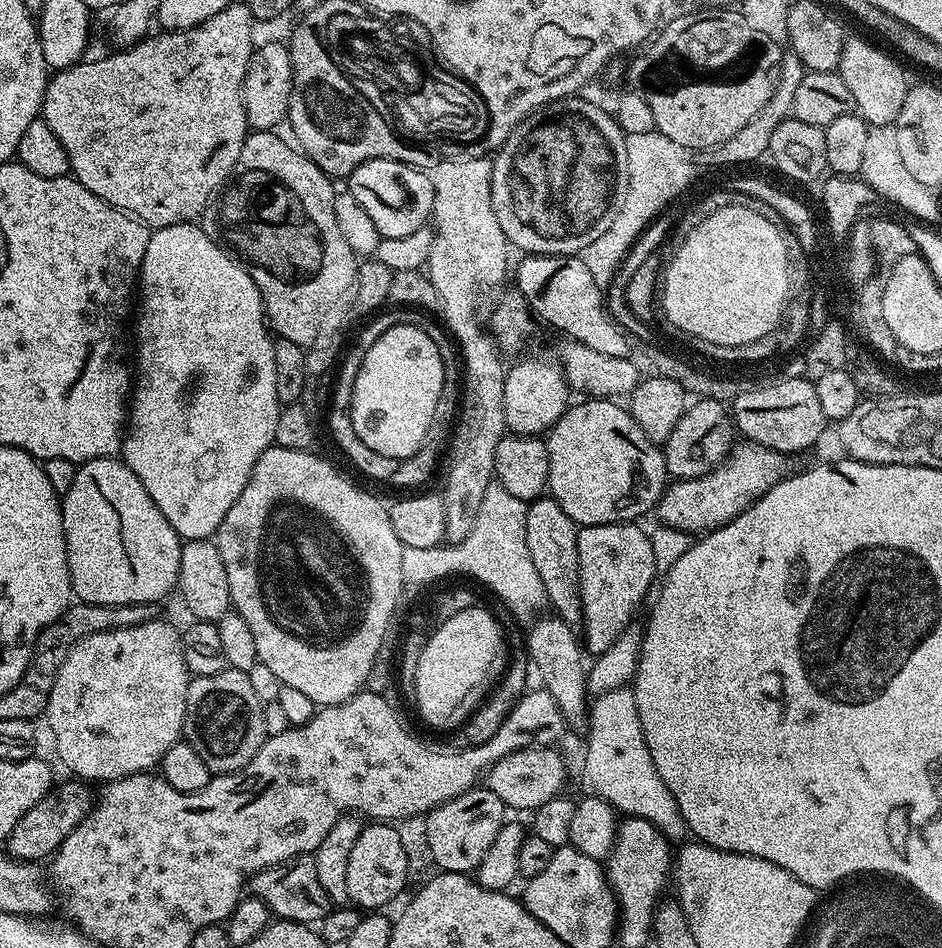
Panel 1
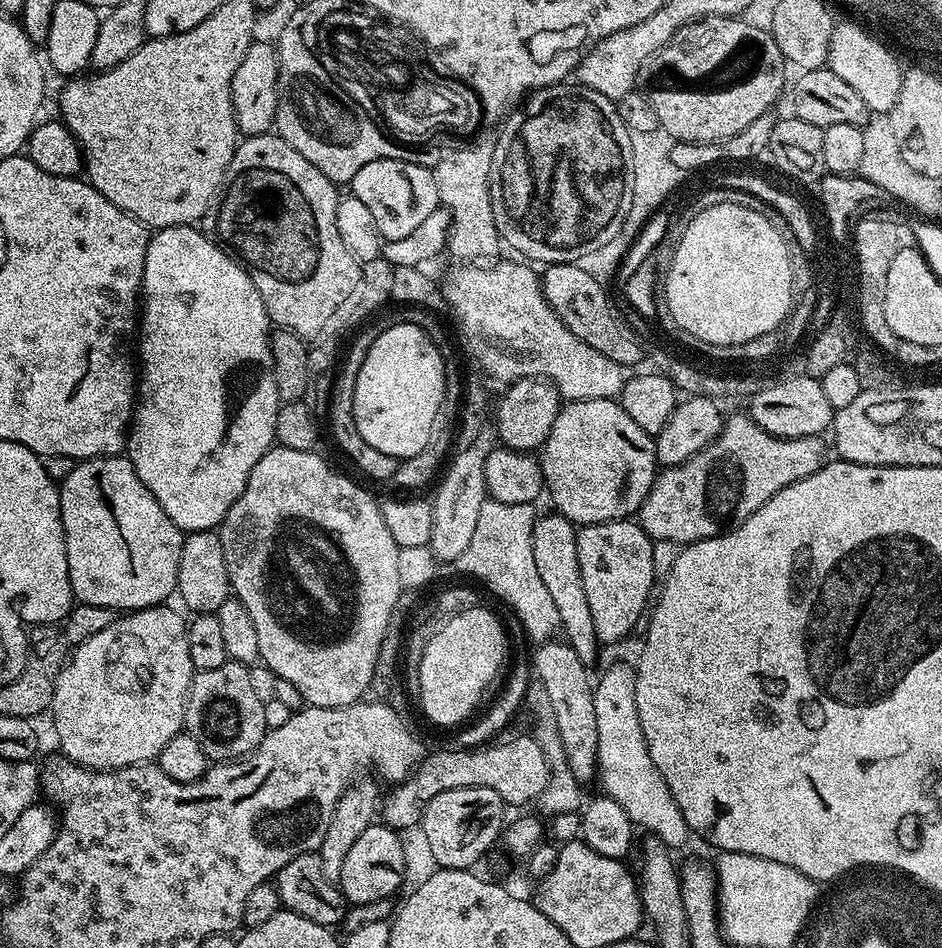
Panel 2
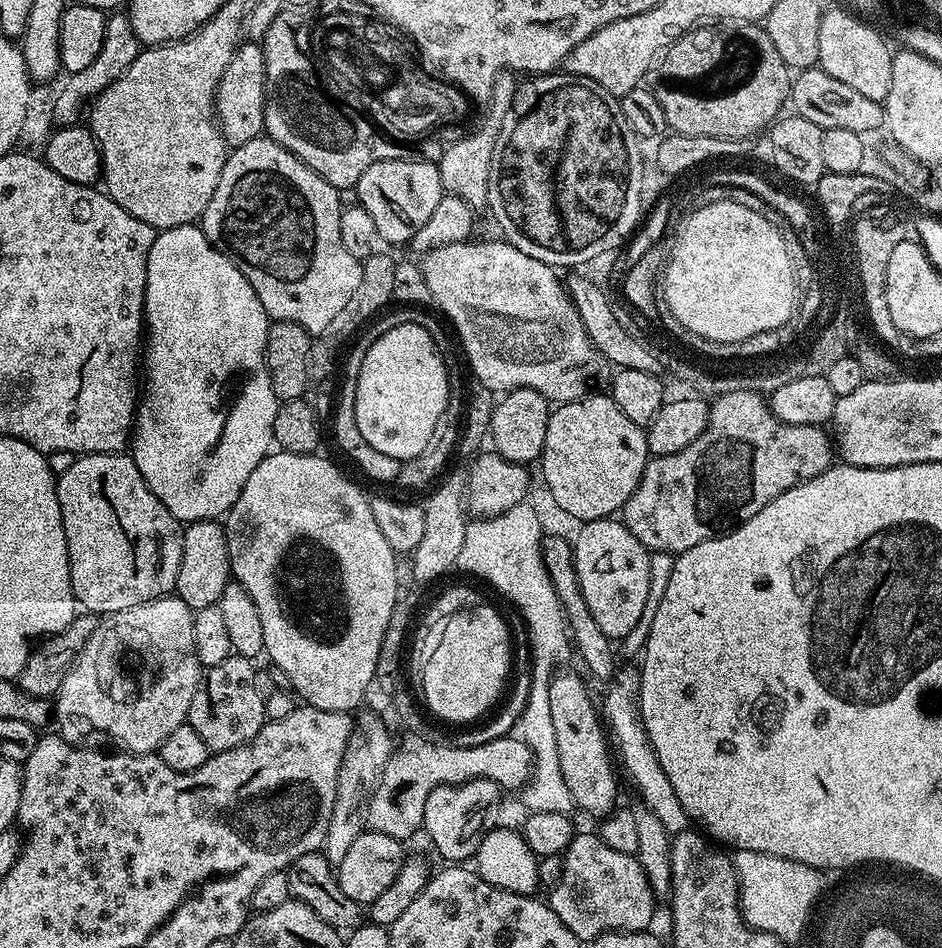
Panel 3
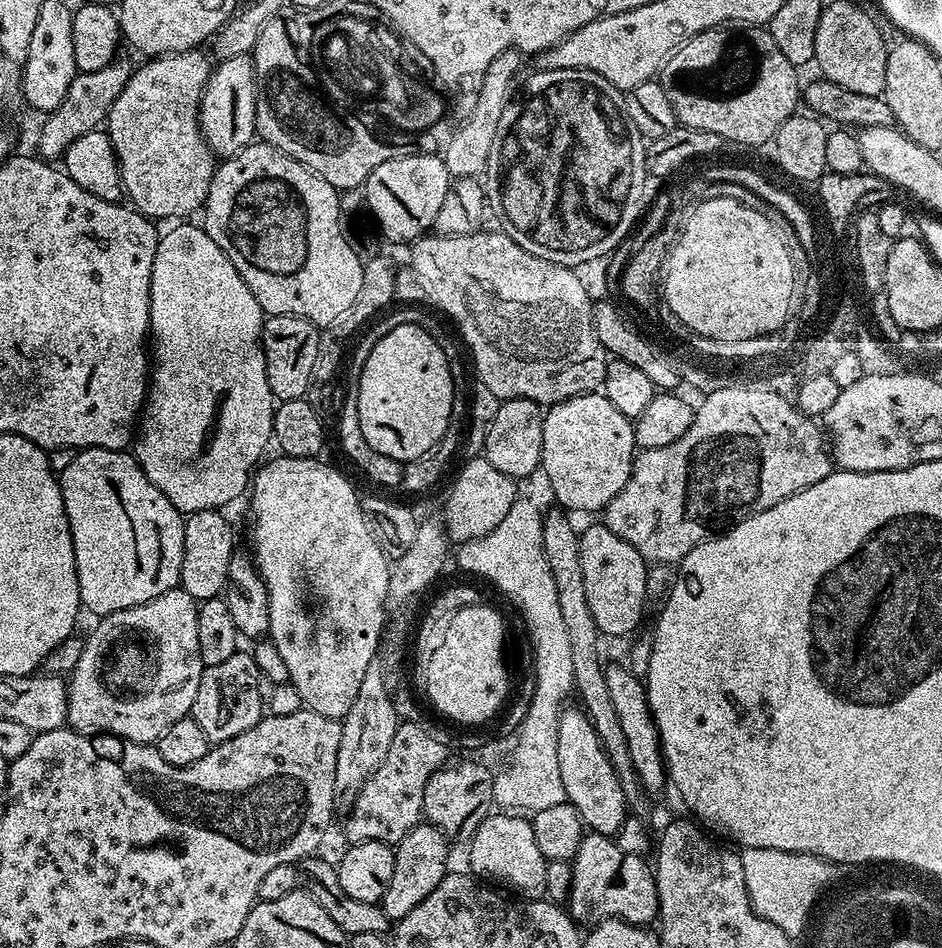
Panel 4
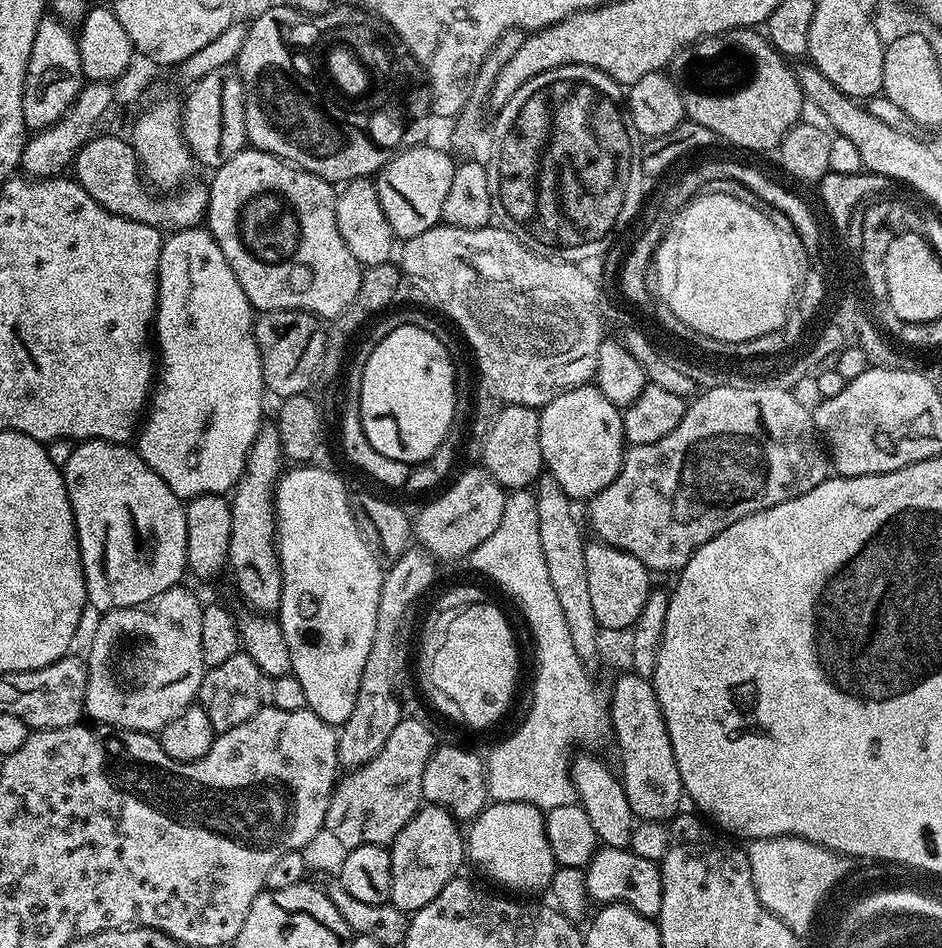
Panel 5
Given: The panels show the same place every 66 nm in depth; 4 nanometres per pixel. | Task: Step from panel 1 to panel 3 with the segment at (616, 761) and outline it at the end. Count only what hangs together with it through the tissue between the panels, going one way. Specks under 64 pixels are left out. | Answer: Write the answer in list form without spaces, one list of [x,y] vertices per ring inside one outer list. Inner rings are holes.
[[[617,667],[615,676],[612,677],[608,688],[604,692],[604,706],[602,702],[602,716],[614,737],[614,748],[624,755],[624,764],[628,767],[628,776],[637,788],[639,799],[646,802],[646,806],[662,822],[669,834],[683,832],[689,827],[690,821],[682,802],[678,802],[678,794],[674,794],[674,786],[670,786],[670,778],[662,770],[658,758],[648,741],[644,724],[640,721],[638,713],[638,693],[640,691],[639,667]],[[609,687],[609,688],[608,688]],[[612,727],[612,728],[611,728]],[[613,732],[613,733],[612,733]],[[616,735],[616,740],[615,736]],[[617,748],[617,749],[616,749]]]

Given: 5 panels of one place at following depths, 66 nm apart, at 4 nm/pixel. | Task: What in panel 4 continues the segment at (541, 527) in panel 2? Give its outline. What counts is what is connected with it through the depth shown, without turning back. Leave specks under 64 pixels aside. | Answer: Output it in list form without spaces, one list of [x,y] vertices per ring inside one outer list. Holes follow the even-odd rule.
[[[608,664],[604,670],[606,678],[606,686],[610,690],[610,702],[614,702],[614,710],[618,713],[618,722],[622,722],[622,734],[626,734],[626,746],[630,748],[630,762],[634,762],[634,770],[642,786],[650,794],[656,794],[666,788],[666,765],[664,762],[664,754],[660,750],[660,735],[656,729],[656,723],[652,717],[652,711],[648,705],[648,690],[645,681],[641,677],[636,676],[631,667],[620,664]]]

